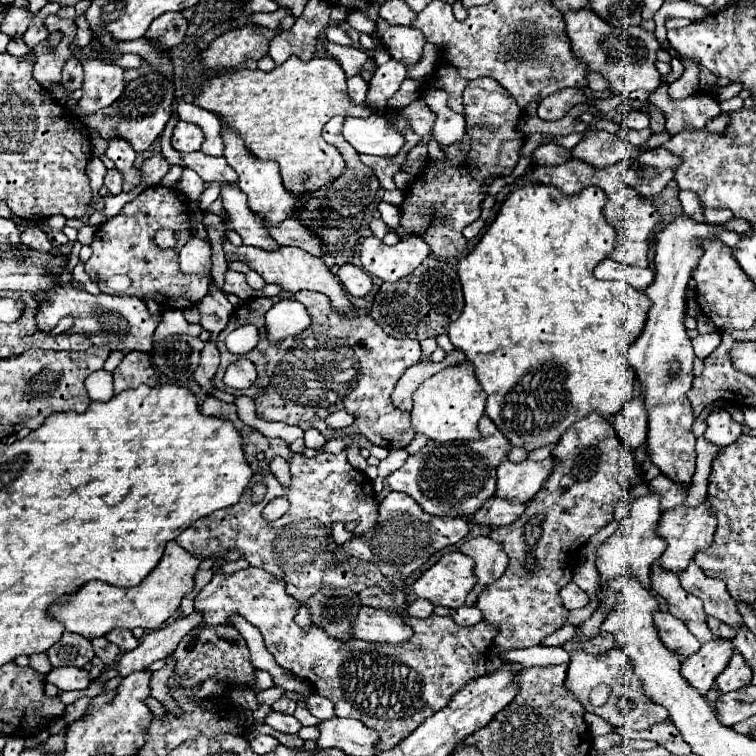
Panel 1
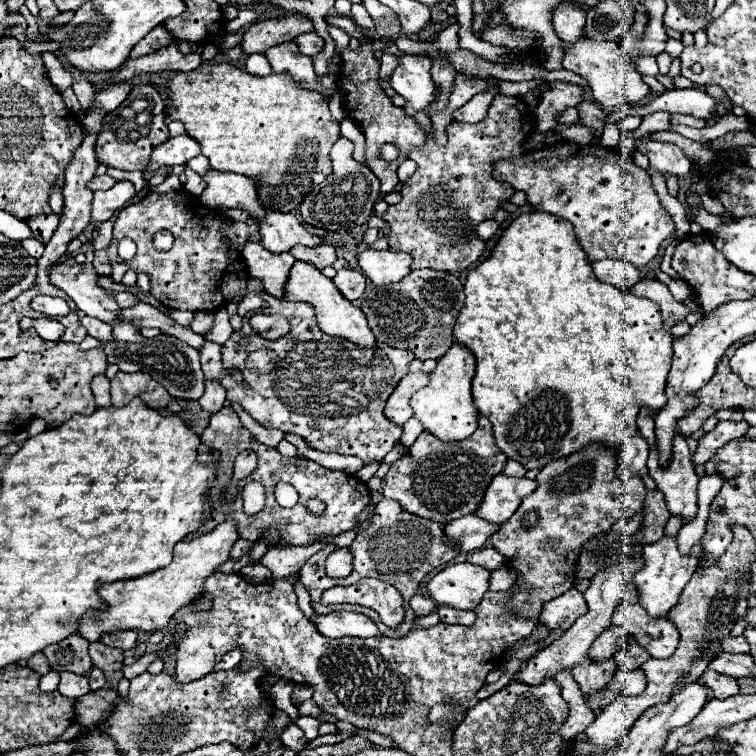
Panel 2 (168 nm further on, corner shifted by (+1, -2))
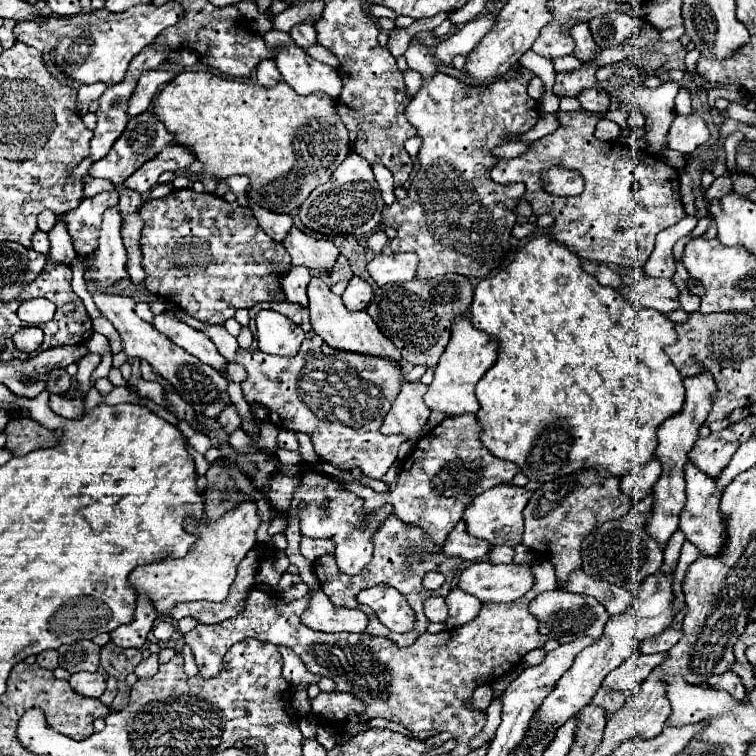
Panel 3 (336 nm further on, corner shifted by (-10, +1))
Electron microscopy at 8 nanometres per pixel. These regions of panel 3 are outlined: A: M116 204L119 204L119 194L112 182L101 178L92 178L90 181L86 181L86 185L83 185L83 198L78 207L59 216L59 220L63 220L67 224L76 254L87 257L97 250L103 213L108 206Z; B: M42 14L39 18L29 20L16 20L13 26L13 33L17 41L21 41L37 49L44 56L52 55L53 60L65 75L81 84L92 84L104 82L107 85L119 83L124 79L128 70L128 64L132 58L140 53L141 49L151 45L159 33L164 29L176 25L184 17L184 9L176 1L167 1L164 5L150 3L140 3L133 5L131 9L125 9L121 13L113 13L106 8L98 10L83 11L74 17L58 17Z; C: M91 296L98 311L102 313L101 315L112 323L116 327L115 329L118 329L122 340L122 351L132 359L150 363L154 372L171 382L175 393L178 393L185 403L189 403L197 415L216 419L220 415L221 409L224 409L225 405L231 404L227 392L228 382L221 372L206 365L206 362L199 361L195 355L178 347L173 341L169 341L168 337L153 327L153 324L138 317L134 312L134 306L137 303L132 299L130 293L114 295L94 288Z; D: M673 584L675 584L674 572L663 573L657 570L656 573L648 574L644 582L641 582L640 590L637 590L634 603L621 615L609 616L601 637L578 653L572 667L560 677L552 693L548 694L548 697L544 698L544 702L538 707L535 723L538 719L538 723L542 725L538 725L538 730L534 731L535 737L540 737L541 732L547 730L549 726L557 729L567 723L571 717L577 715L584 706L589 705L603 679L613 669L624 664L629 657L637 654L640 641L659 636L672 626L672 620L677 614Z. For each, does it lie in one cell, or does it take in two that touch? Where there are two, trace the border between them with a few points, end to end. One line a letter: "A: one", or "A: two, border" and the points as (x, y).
A: two, border (114, 190), (102, 191), (83, 197)
B: one
C: one
D: one

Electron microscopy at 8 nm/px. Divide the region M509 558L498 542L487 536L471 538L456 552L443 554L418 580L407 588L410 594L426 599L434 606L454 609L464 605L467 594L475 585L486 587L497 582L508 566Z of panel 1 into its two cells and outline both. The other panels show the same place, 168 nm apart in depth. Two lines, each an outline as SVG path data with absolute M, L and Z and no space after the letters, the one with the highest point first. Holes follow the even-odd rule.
M487 536L471 538L460 546L460 552L474 560L477 585L486 587L497 582L508 566L509 558L498 542Z
M448 552L407 590L434 606L459 608L464 605L467 594L477 585L473 567L474 560L462 552Z

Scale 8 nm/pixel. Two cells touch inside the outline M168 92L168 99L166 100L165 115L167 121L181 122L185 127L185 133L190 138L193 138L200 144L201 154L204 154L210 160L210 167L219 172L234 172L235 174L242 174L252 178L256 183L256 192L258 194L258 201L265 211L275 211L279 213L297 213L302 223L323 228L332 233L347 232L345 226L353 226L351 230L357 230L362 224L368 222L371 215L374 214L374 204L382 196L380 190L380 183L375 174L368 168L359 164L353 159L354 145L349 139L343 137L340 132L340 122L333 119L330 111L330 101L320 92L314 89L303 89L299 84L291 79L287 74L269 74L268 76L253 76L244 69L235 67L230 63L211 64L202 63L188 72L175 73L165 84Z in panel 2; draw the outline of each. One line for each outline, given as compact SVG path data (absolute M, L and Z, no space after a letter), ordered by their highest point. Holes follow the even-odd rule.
M202 63L194 68L194 70L188 72L175 73L170 78L168 83L165 84L168 92L168 99L166 100L165 115L167 121L181 122L185 127L185 133L190 138L193 138L200 144L201 154L204 154L210 160L210 167L213 170L219 172L234 172L235 174L242 174L252 178L256 183L256 192L258 194L258 201L265 211L275 211L279 213L297 213L299 205L305 199L305 196L309 192L313 191L313 188L318 186L321 182L325 181L327 175L331 172L331 160L330 151L335 142L341 138L340 122L337 119L333 119L330 111L330 101L320 92L314 91L314 89L303 89L299 84L291 79L291 76L287 74L269 74L268 76L253 76L249 75L249 72L244 69L235 67L230 63L211 64Z
M343 135L332 146L330 151L331 172L327 175L326 180L313 188L313 191L309 192L305 199L303 199L303 202L301 202L301 205L299 205L297 214L299 214L302 223L323 228L323 230L328 230L332 233L345 233L347 232L345 226L353 226L349 229L357 230L362 224L368 222L370 216L374 214L374 204L382 196L379 180L368 166L359 164L353 159L353 152L353 142L350 142Z

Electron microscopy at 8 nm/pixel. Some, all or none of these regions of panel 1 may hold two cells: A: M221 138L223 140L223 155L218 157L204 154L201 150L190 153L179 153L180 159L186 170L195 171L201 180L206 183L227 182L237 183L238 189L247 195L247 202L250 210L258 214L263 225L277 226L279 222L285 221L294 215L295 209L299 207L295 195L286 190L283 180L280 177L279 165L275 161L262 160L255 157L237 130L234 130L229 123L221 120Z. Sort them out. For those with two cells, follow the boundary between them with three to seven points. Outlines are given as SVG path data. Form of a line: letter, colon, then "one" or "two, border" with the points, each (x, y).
A: two, border (223, 155), (227, 164), (237, 175), (237, 182)

